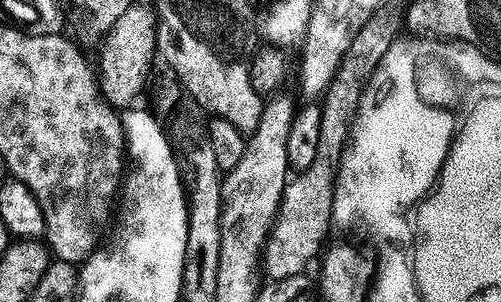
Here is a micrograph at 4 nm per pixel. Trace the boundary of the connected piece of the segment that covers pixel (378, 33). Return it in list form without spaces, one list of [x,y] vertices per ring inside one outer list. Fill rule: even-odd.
[[[374,16],[355,37],[346,53],[333,83],[322,99],[320,145],[316,161],[298,178],[295,176],[283,195],[282,205],[273,233],[268,240],[264,273],[271,282],[305,274],[308,265],[323,252],[322,245],[333,230],[333,203],[337,188],[337,171],[352,135],[352,126],[359,116],[364,92],[379,64],[388,57],[399,38],[394,25],[382,25],[381,16]]]

